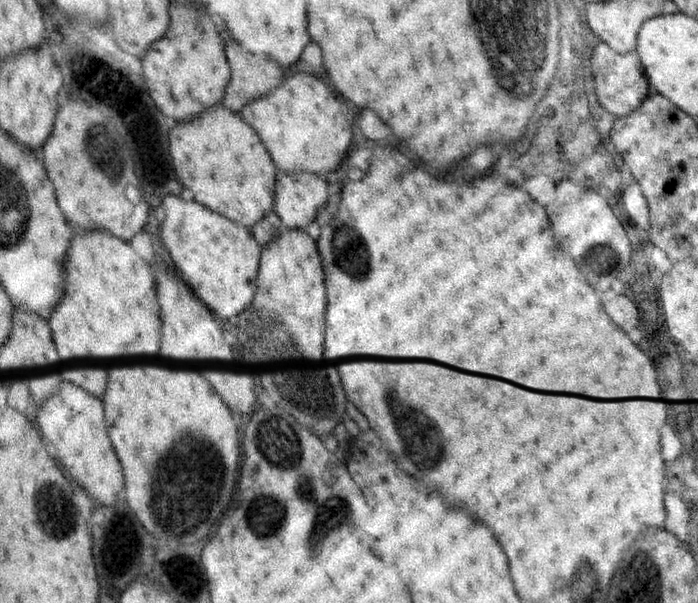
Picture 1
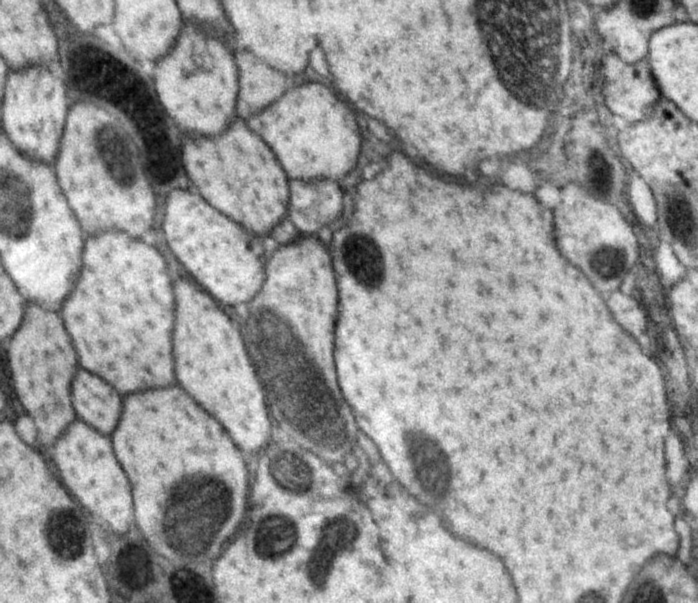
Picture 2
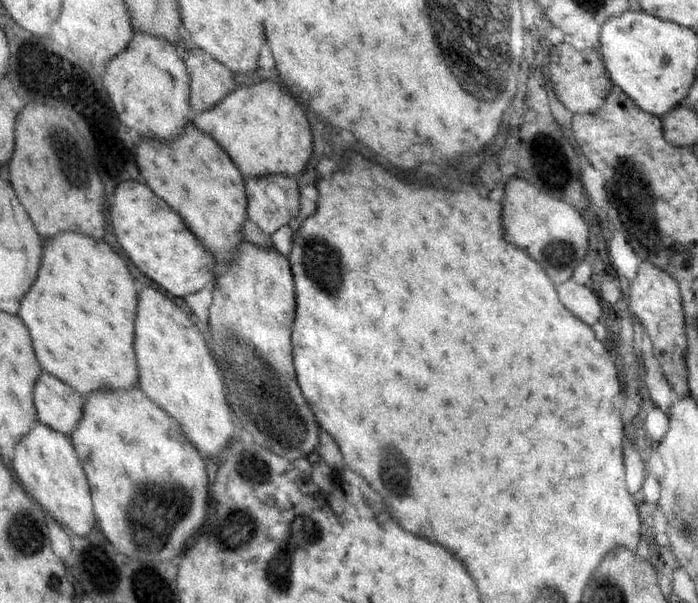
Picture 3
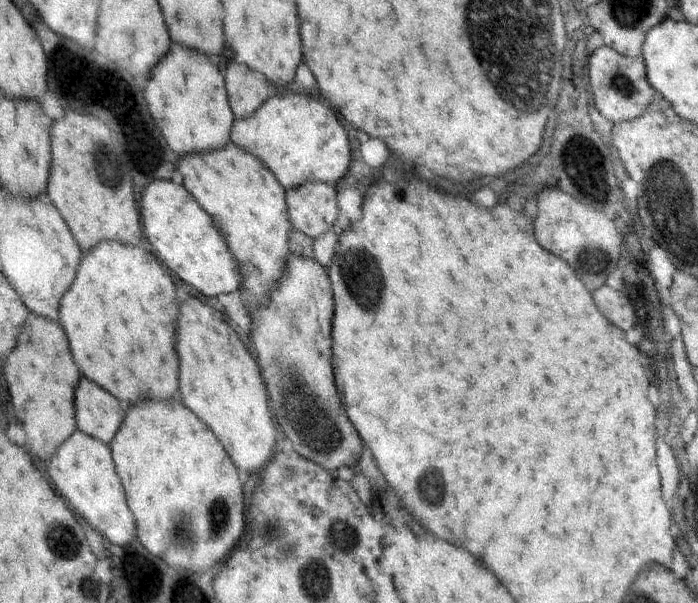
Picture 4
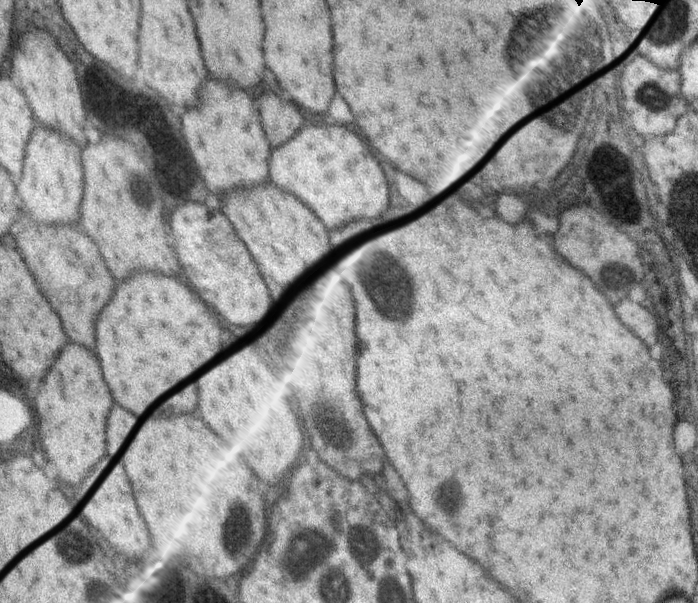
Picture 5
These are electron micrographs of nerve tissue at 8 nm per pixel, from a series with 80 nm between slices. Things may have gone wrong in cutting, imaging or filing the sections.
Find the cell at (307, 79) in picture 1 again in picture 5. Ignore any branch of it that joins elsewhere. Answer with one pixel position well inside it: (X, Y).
(334, 170)

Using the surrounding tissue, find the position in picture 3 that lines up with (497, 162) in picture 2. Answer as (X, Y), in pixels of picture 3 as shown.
(450, 151)

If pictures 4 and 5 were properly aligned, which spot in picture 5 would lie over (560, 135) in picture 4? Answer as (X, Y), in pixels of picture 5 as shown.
(591, 144)

